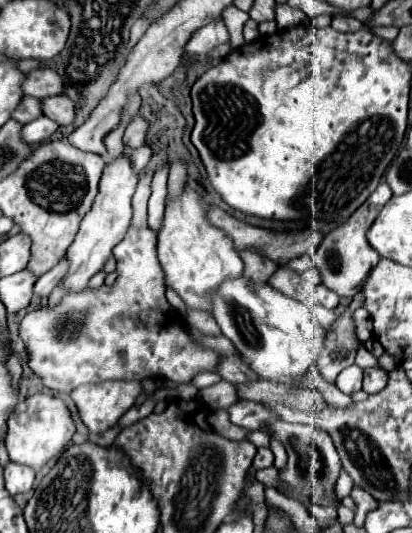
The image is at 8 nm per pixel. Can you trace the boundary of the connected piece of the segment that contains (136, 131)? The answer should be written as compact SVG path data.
M135 115L135 119L129 123L129 127L125 129L125 137L123 143L127 149L137 149L143 145L145 141L145 131L147 131L147 121L139 115Z

